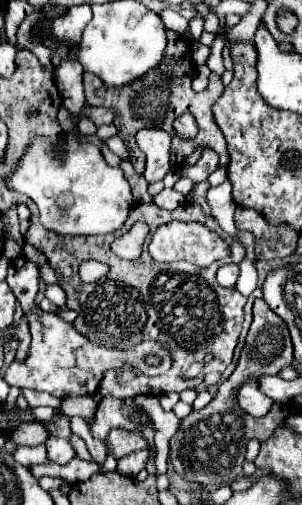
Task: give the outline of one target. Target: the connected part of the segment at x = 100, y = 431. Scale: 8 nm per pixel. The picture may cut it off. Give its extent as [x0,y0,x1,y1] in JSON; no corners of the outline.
[91,398,137,441]

